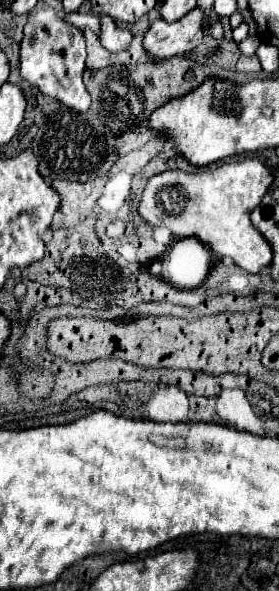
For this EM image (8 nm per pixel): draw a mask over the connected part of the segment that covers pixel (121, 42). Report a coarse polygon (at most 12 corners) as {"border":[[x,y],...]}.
{"border":[[108,16],[100,18],[102,46],[110,52],[130,48],[132,34],[116,26]]}

